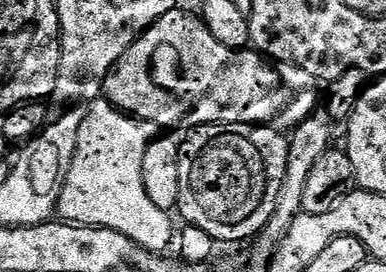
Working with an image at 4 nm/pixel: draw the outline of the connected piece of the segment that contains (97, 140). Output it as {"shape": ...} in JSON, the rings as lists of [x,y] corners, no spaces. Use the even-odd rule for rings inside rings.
{"shape":[[[106,101],[93,104],[86,114],[84,125],[80,127],[78,152],[66,178],[57,214],[67,223],[84,227],[103,227],[116,233],[124,233],[124,237],[128,237],[146,251],[169,252],[170,242],[173,239],[175,242],[176,239],[174,223],[170,220],[171,212],[156,209],[156,205],[152,205],[152,197],[148,197],[148,189],[144,189],[144,153],[148,153],[148,145],[155,137],[156,128],[153,123],[135,119],[133,115],[118,110]]]}

